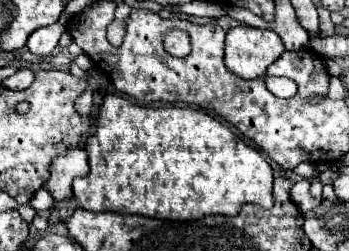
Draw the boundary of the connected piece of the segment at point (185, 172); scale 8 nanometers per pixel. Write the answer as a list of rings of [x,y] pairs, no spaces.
[[[106,95],[100,107],[100,115],[98,115],[98,127],[96,133],[92,137],[88,137],[86,141],[86,153],[88,153],[88,165],[90,165],[90,173],[86,177],[78,177],[74,179],[74,197],[78,201],[80,207],[88,209],[88,211],[116,211],[116,213],[136,213],[136,215],[144,215],[144,217],[154,217],[154,219],[170,219],[170,221],[194,221],[194,219],[202,219],[202,217],[210,217],[210,215],[238,215],[240,207],[250,203],[250,205],[258,205],[262,209],[270,209],[272,207],[272,167],[270,163],[250,145],[246,145],[244,141],[240,141],[228,127],[224,127],[220,121],[216,121],[214,117],[210,117],[208,113],[200,111],[200,109],[190,109],[190,107],[144,107],[144,105],[136,105],[126,97],[120,95]]]

